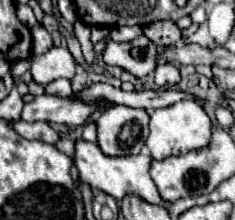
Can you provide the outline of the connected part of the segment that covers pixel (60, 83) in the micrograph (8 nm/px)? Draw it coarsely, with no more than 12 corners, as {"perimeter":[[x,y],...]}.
{"perimeter":[[57,79],[45,85],[47,95],[69,97],[71,83],[67,79]]}

